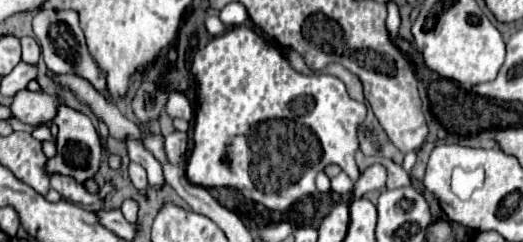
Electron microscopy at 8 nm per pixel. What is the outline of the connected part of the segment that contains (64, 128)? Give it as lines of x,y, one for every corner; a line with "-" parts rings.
59,105
57,115
55,115
55,123
59,127
57,155
47,161
49,175
53,175
53,173
69,175
69,177
75,177
79,183
85,183
87,179
95,177
95,173
97,173
97,169
101,165
101,143
99,143
99,135
97,135
97,131
93,127
91,117
71,109
67,105

